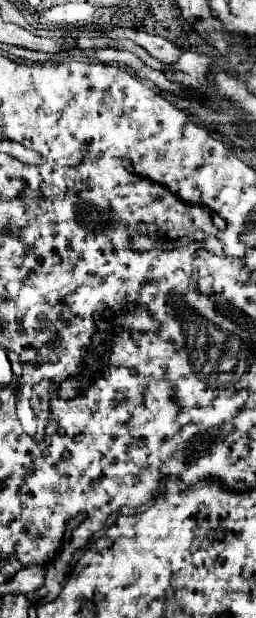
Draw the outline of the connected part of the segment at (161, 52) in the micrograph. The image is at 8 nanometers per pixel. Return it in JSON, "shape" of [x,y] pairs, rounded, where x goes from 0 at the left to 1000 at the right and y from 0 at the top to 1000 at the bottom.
{"shape":[[[488,47],[488,60],[504,60],[512,66],[527,66],[535,73],[551,73],[590,92],[637,99],[637,102],[684,102],[707,92],[707,79],[691,73],[676,73],[668,66],[613,60],[613,57],[582,57],[566,50],[520,50],[520,47]]]}

